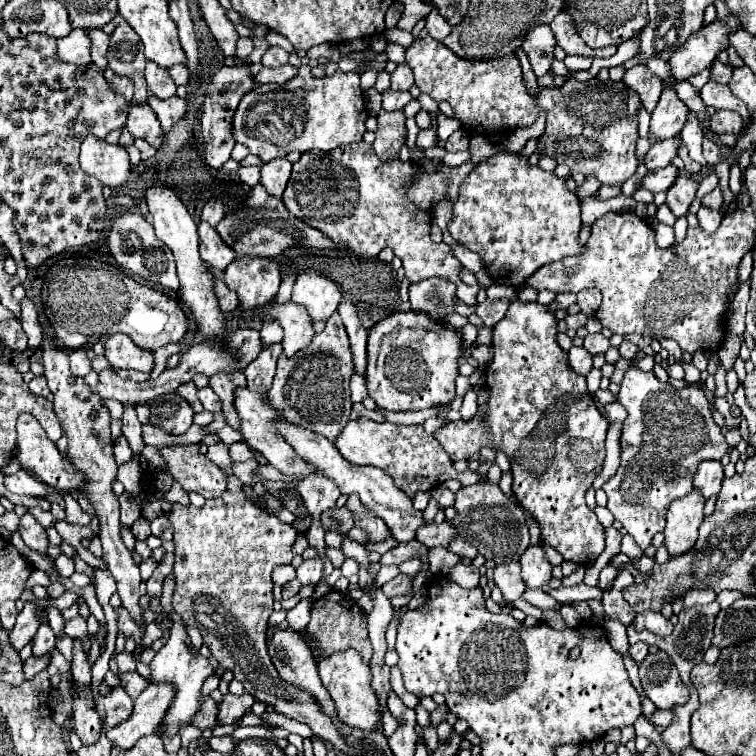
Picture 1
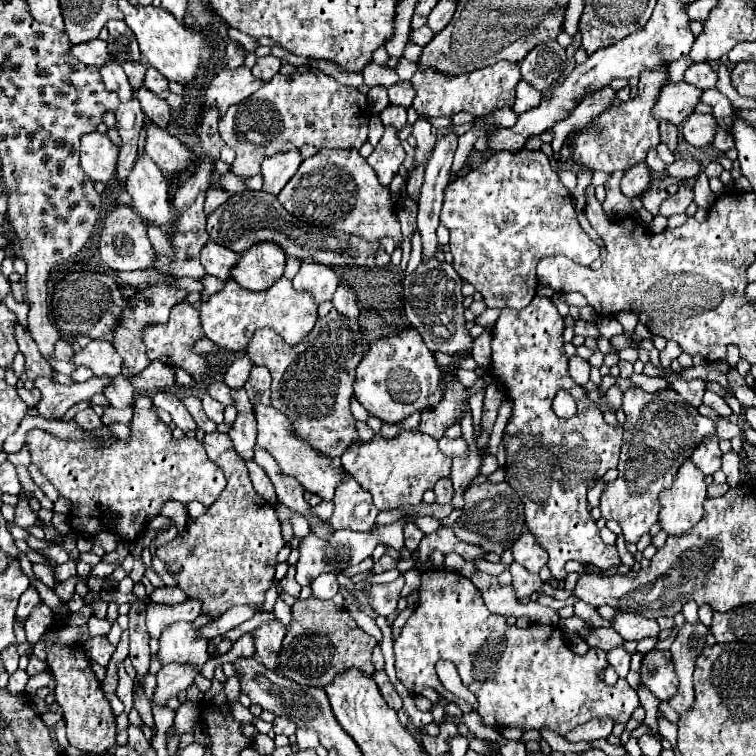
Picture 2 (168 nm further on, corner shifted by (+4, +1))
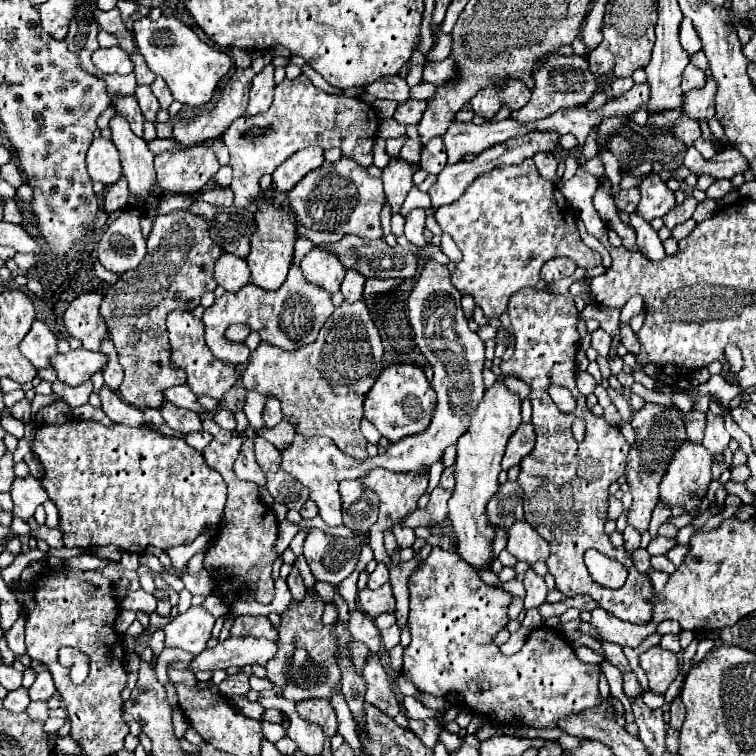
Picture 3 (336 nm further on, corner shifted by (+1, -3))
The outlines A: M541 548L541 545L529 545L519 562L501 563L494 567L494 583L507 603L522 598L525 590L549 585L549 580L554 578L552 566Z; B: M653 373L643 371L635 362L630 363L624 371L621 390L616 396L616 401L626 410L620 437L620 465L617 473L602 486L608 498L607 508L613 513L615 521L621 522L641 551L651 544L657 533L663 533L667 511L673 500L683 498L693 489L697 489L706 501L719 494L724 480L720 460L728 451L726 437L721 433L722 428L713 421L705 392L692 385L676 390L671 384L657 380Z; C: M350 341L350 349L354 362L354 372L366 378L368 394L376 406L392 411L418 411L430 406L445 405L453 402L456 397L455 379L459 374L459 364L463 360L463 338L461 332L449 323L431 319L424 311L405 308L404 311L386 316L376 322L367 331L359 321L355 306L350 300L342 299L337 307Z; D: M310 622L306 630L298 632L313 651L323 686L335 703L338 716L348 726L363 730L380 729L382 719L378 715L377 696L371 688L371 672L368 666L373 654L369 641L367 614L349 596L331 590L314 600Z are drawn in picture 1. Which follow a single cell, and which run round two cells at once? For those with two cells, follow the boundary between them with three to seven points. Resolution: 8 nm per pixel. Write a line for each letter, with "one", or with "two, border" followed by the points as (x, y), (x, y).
A: two, border (519, 562), (520, 577), (527, 589)
B: two, border (719, 460), (706, 459), (696, 469), (693, 479), (694, 488)
C: two, border (368, 331), (366, 341), (367, 363), (364, 377)
D: two, border (305, 631), (316, 641), (322, 654), (327, 655), (352, 647), (367, 664)

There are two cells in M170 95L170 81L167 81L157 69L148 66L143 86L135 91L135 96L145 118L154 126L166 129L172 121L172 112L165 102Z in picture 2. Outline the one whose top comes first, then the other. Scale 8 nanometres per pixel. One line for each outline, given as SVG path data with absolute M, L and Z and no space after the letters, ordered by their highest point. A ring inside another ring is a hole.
M148 66L143 86L161 99L167 99L170 95L170 81L167 81L157 69L151 66Z
M144 86L135 91L135 96L139 104L141 104L146 120L154 123L154 126L166 129L167 125L172 121L172 112L165 99L157 97Z

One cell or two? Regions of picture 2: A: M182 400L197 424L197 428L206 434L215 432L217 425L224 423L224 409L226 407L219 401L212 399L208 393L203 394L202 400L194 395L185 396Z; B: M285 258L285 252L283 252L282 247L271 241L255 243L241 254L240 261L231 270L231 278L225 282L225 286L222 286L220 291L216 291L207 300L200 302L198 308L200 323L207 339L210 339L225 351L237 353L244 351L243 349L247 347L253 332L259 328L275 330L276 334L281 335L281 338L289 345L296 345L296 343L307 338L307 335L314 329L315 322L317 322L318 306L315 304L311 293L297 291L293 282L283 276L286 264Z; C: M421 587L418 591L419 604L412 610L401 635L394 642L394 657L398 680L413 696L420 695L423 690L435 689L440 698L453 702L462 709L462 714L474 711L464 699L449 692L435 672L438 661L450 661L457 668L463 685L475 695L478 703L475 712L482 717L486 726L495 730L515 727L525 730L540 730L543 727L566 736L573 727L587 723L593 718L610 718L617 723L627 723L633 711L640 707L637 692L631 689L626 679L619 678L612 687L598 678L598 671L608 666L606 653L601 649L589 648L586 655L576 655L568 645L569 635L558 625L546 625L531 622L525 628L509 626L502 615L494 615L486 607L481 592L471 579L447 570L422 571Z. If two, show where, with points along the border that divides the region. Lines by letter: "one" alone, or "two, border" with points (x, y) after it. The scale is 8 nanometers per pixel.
A: two, border (201, 400), (200, 403), (204, 412), (216, 425)
B: two, border (282, 276), (264, 290), (259, 291), (249, 290), (231, 278)
C: one

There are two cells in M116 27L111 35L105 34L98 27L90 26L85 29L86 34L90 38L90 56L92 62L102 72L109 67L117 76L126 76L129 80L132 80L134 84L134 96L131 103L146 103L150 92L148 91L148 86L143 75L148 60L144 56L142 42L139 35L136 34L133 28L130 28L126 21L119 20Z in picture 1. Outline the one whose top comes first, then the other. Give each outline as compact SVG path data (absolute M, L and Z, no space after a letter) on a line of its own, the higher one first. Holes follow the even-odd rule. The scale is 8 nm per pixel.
M119 20L110 35L108 46L108 67L117 76L126 76L134 84L131 103L146 103L150 92L143 77L147 61L139 35L124 20Z
M92 27L85 29L90 38L90 56L96 68L105 71L108 68L108 46L110 35L105 34L101 28Z

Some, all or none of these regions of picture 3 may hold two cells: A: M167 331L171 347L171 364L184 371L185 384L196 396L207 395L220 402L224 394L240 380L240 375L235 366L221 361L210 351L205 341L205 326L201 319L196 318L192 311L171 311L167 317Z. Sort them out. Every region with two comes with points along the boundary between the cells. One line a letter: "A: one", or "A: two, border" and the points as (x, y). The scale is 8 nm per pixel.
A: one

